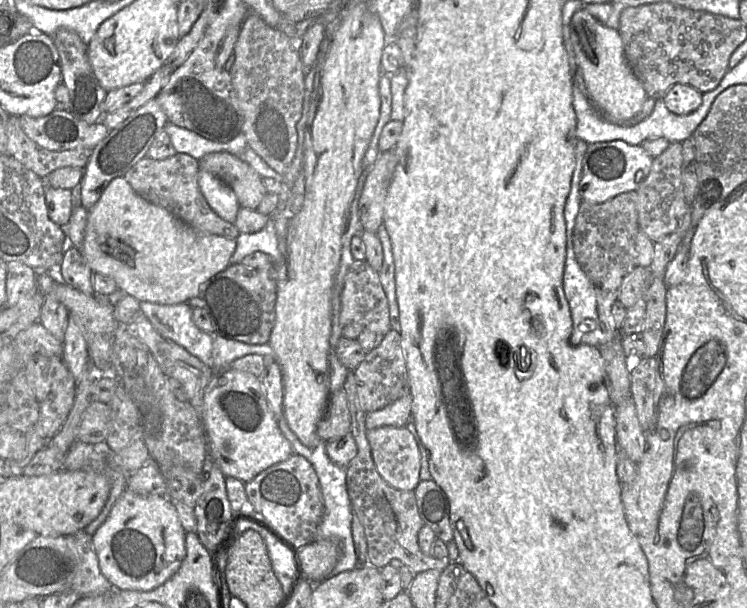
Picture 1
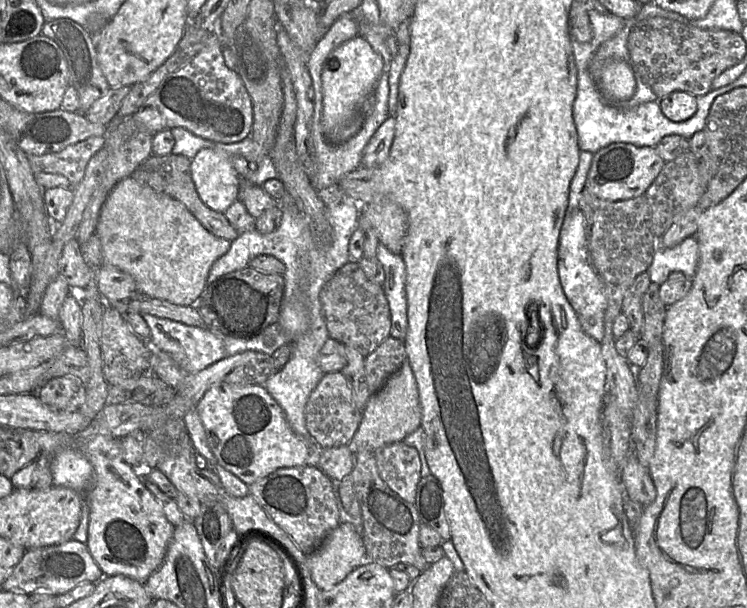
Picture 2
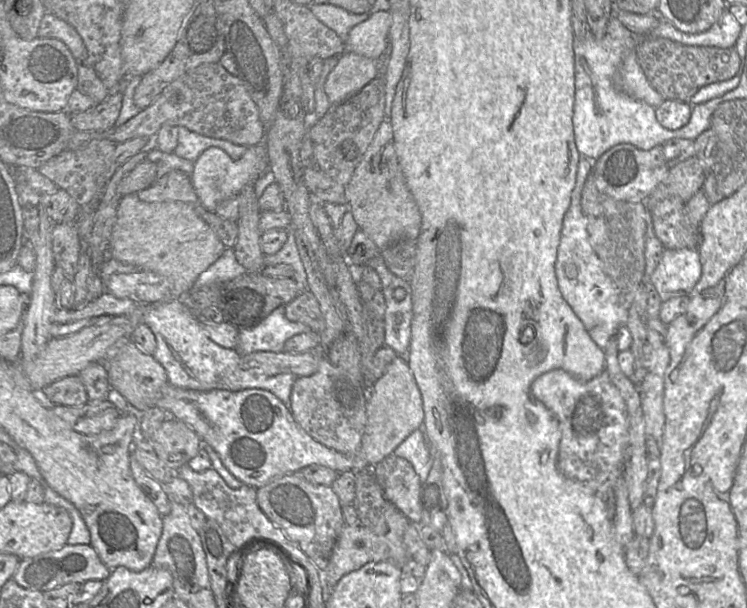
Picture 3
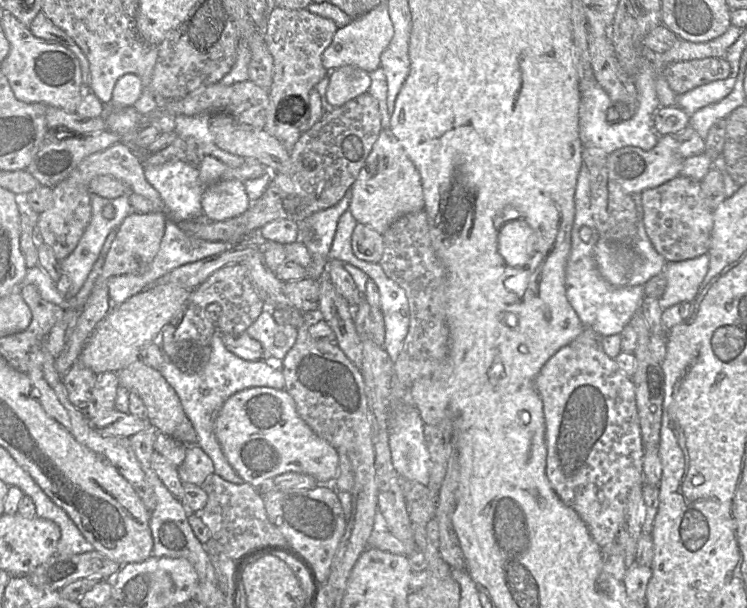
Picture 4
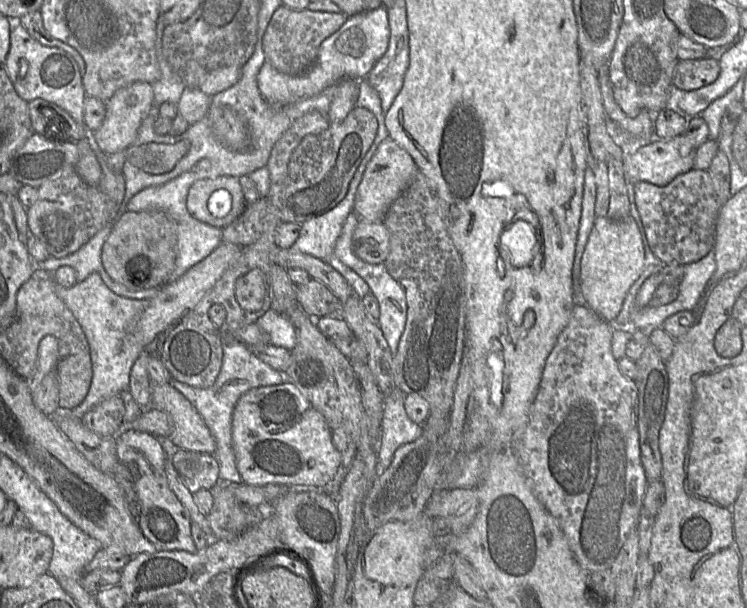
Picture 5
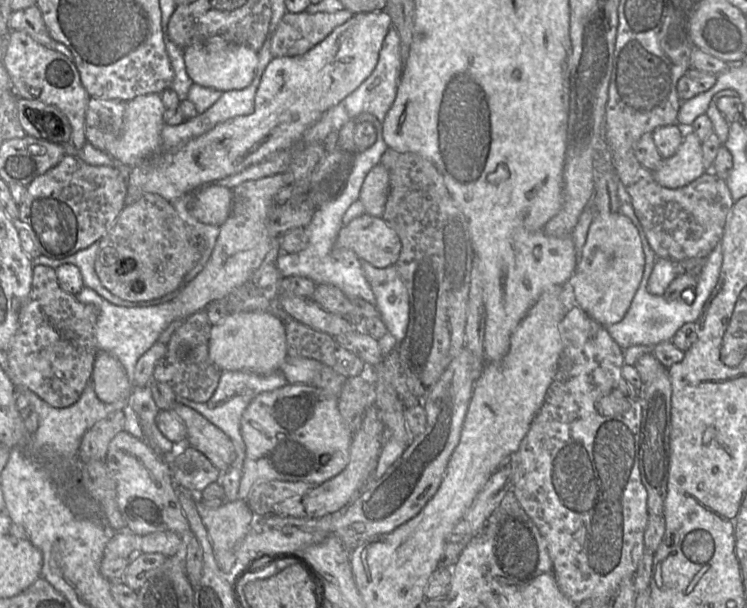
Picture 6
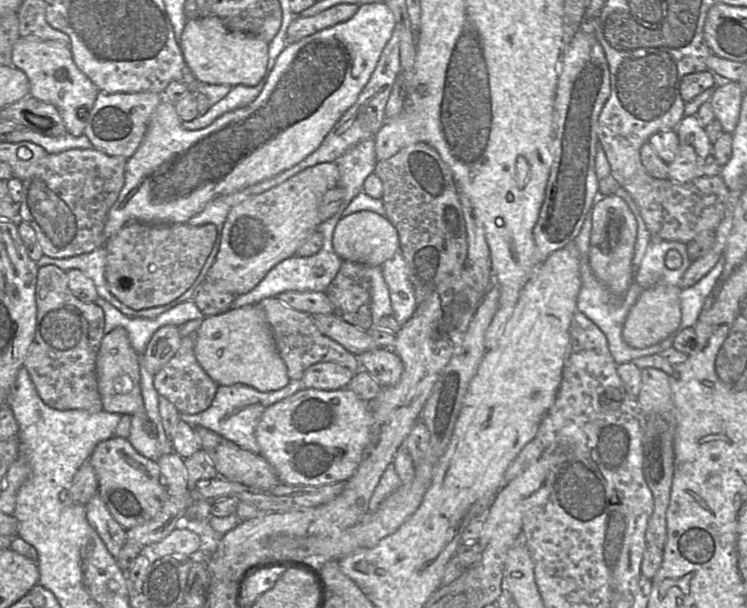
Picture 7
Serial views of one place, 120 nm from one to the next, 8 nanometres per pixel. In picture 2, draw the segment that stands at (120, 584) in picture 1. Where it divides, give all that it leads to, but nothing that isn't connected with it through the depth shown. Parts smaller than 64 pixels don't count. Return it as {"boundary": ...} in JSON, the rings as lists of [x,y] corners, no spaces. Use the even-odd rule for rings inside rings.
{"boundary":[[[92,425],[72,437],[72,444],[89,460],[93,467],[93,485],[85,493],[89,508],[88,537],[86,545],[104,576],[122,575],[145,583],[163,563],[175,527],[166,518],[163,508],[145,487],[143,479],[123,458],[121,438],[112,438],[93,432]]]}

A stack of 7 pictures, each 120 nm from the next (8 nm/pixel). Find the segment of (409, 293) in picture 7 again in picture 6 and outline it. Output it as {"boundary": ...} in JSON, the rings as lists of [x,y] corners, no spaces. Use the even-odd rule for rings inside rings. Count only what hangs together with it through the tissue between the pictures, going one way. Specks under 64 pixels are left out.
{"boundary":[[[363,260],[360,265],[375,296],[375,307],[379,316],[399,345],[405,337],[408,325],[409,297],[407,289],[394,265],[376,268]]]}

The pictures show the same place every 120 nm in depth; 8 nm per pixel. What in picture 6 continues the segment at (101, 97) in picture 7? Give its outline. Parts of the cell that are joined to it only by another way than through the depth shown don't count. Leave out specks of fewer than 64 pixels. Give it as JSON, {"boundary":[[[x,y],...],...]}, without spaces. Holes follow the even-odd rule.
{"boundary":[[[90,97],[86,110],[86,140],[107,153],[110,143],[120,134],[126,102]]]}

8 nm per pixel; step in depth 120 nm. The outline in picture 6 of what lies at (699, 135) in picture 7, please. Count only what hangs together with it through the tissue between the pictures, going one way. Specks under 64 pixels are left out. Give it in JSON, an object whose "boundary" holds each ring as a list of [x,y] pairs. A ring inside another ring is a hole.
{"boundary":[[[686,129],[676,153],[663,159],[660,167],[651,172],[661,186],[675,189],[689,184],[706,171],[702,142],[693,130]]]}

